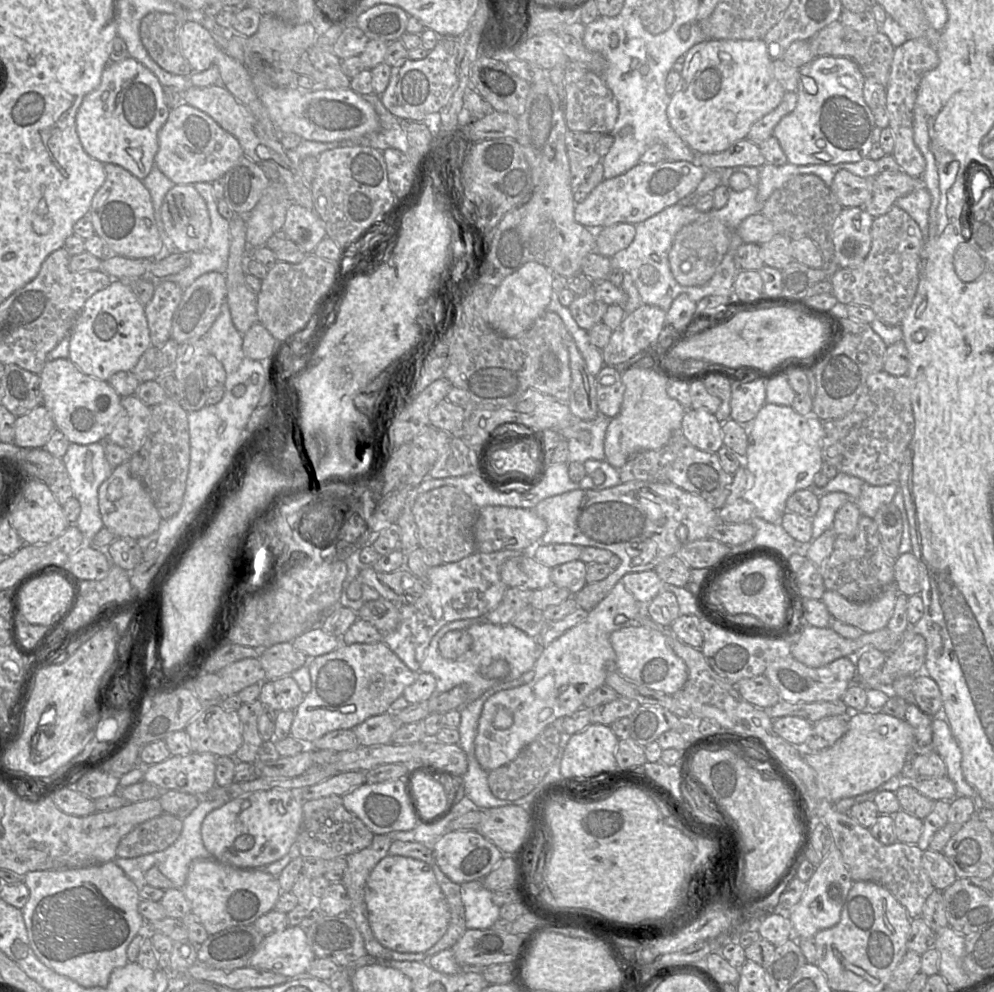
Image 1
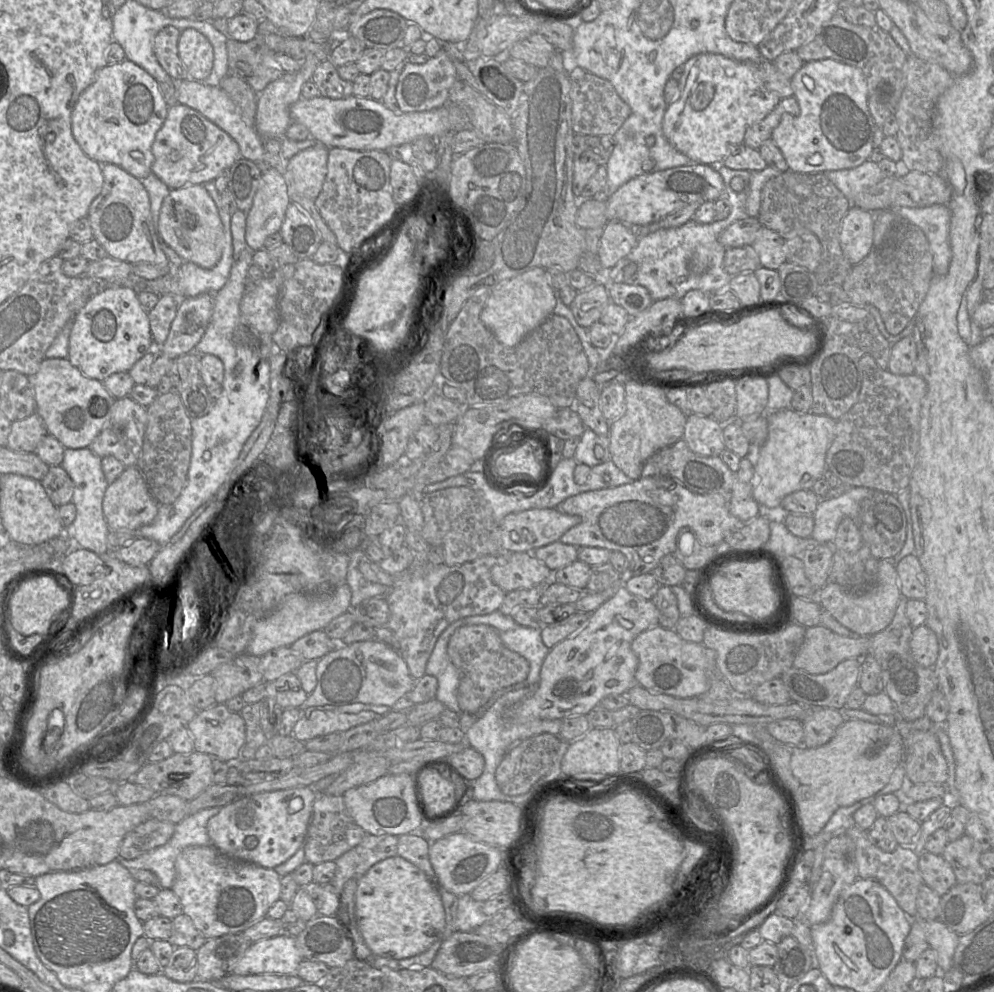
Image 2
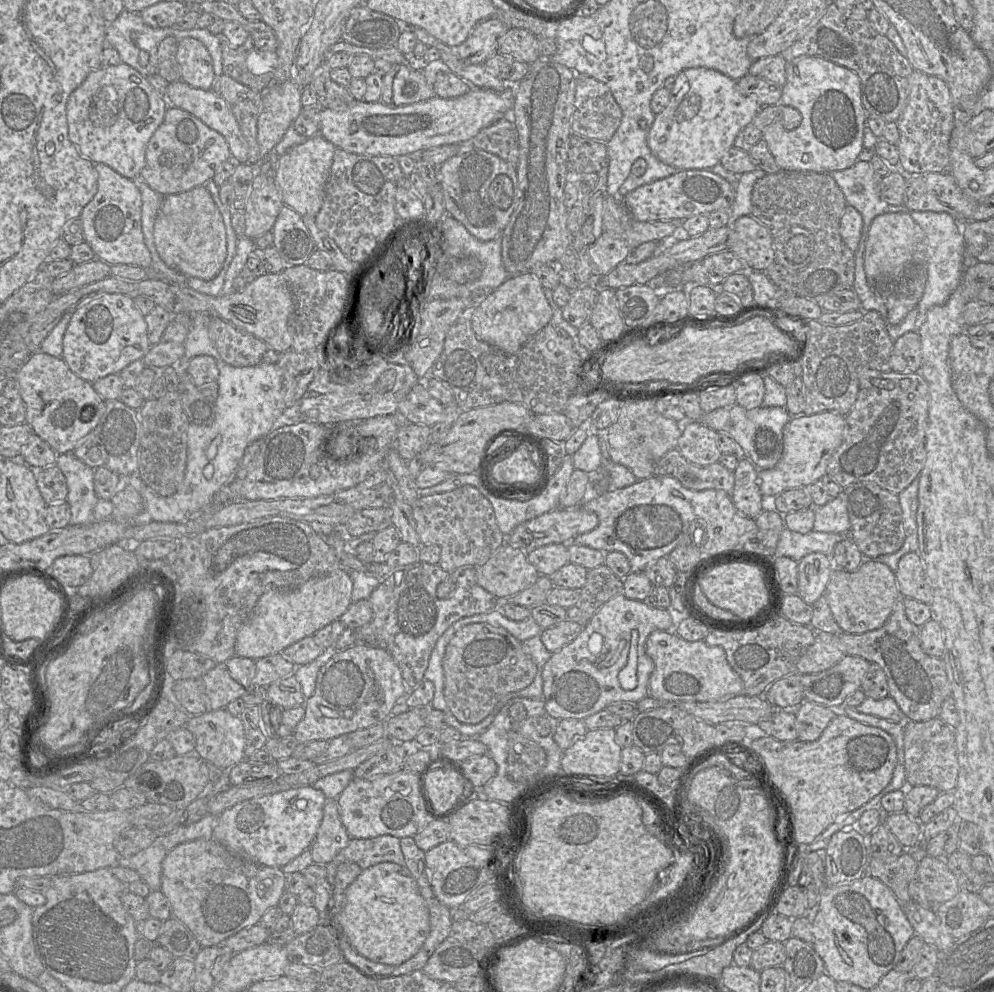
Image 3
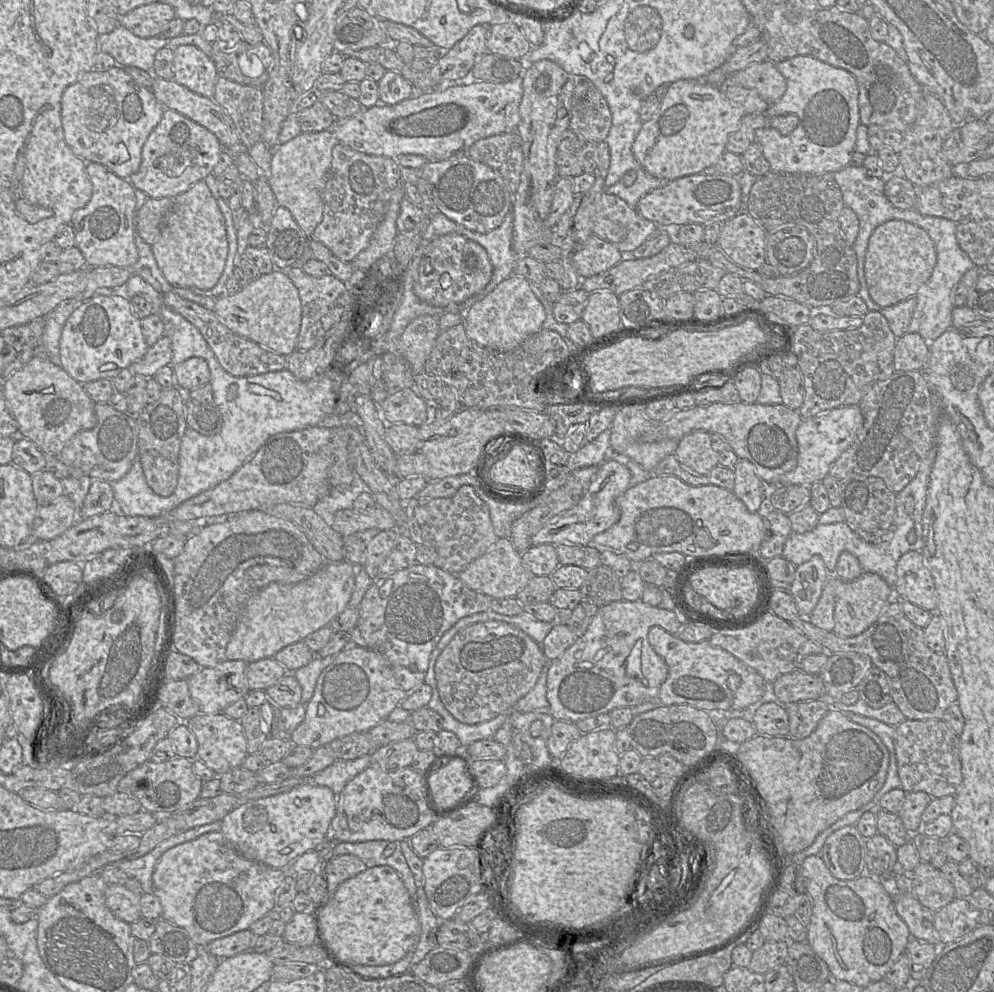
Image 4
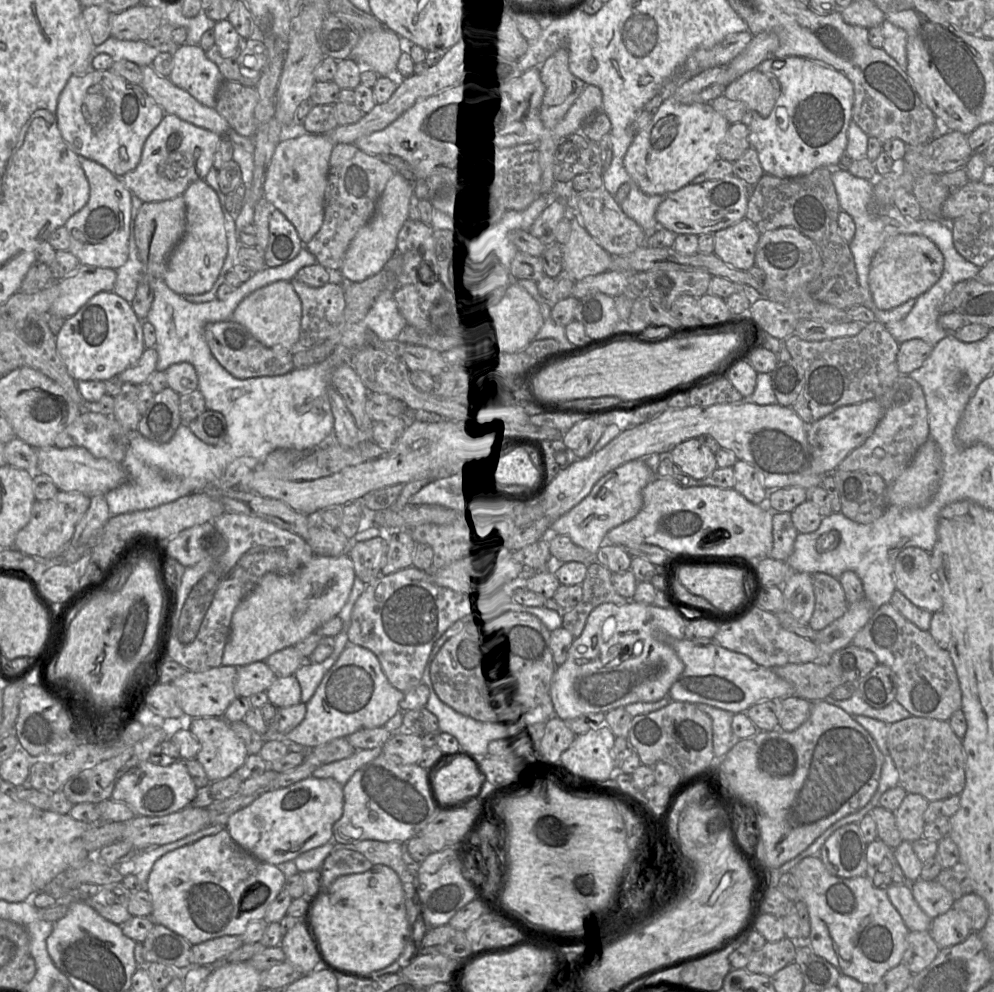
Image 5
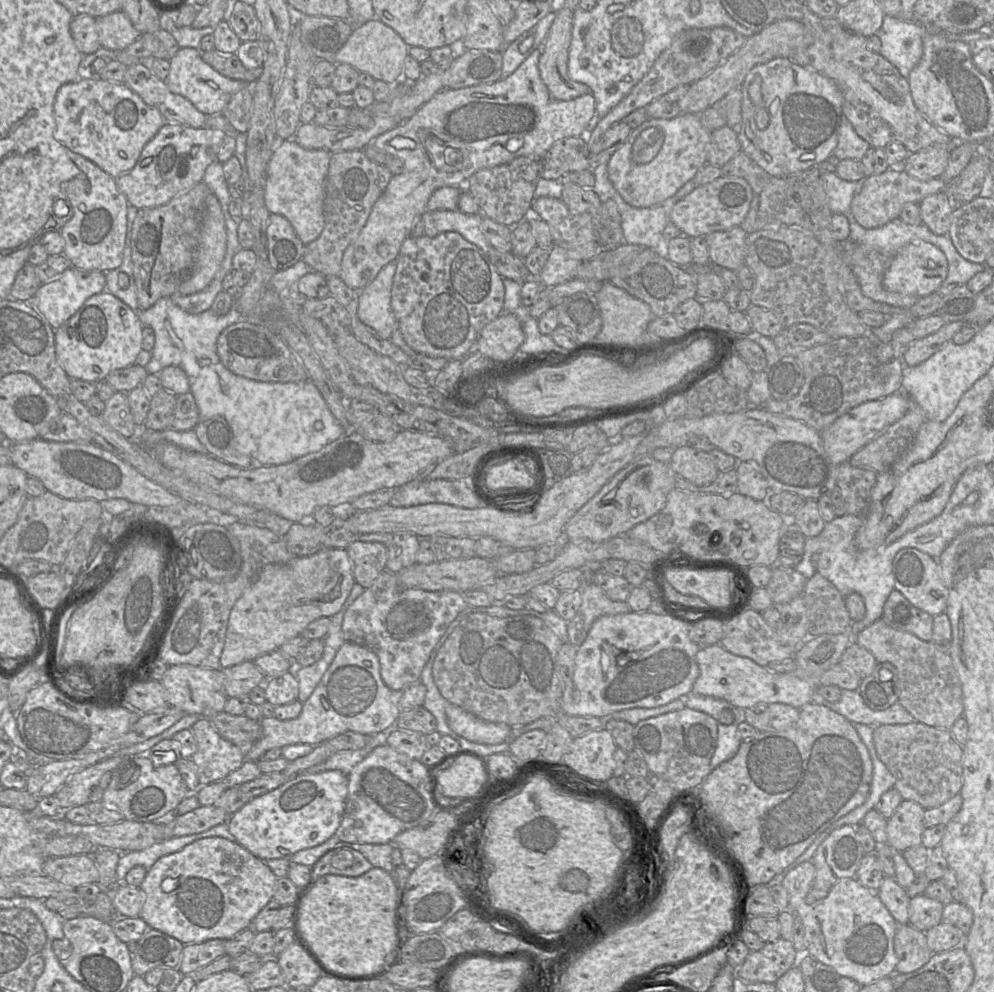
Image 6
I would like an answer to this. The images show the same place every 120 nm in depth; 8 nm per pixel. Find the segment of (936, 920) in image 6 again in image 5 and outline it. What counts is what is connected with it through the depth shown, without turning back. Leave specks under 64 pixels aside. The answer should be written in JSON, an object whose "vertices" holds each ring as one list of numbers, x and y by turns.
{"vertices":[[919,878,912,883,911,892,919,907,931,919,947,912,955,902,951,893,936,880]]}

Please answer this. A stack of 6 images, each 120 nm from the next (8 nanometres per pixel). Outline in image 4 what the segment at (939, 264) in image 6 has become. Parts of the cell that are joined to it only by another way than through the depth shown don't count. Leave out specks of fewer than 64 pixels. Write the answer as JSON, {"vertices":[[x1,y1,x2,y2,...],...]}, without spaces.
{"vertices":[[899,219,879,225,869,238,864,259,864,276,872,300,886,308,915,296,936,263,935,245,924,229]]}

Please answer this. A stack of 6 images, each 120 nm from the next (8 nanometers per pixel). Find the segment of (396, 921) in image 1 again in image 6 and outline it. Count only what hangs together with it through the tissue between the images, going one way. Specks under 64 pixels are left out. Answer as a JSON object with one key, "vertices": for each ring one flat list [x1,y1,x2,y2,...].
{"vertices":[[372,867,355,877,321,876,300,901,299,938,333,972,351,976,373,973,390,960,396,945,396,901,397,887,384,869]]}

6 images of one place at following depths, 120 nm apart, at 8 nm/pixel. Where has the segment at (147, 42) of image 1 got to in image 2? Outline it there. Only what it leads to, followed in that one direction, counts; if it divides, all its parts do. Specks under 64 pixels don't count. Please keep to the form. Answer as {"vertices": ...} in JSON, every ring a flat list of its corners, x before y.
{"vertices":[[173,26,162,28,154,37,155,56,162,68,175,82,189,79,188,73,178,55,178,39,181,31]]}

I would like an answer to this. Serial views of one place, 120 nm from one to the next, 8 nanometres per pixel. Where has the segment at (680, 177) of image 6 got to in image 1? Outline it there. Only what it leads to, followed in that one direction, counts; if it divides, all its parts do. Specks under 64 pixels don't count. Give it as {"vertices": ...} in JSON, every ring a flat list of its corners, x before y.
{"vertices":[[763,39,758,40,705,40,699,44,694,45,687,53,684,68,681,72,681,81,678,90,671,96,670,104,667,108,667,116,670,126,678,134,678,136,697,154,714,154,720,153,735,142,747,139,747,135,751,126,760,120,762,117,772,112,781,103,786,90,777,81,773,75,772,58,769,56,767,45]]}

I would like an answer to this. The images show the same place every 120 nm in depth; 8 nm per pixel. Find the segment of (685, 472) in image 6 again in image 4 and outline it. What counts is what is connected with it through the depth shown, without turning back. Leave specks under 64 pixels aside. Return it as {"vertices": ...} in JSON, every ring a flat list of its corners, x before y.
{"vertices":[[694,431,682,437,674,454,693,474,706,475,718,465,719,453,713,449,710,433,706,431]]}

